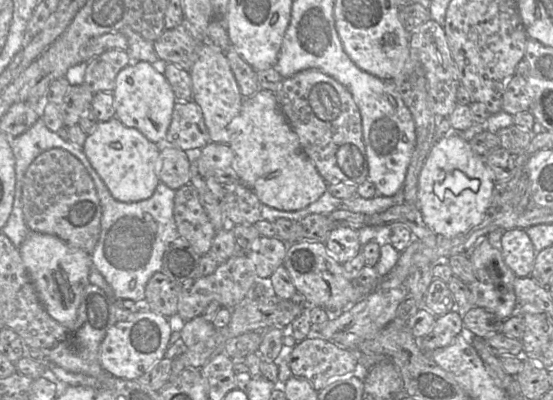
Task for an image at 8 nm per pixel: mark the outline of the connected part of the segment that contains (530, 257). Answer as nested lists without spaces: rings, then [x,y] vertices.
[[[525,229],[506,230],[501,237],[500,251],[516,277],[531,277],[536,252]]]

